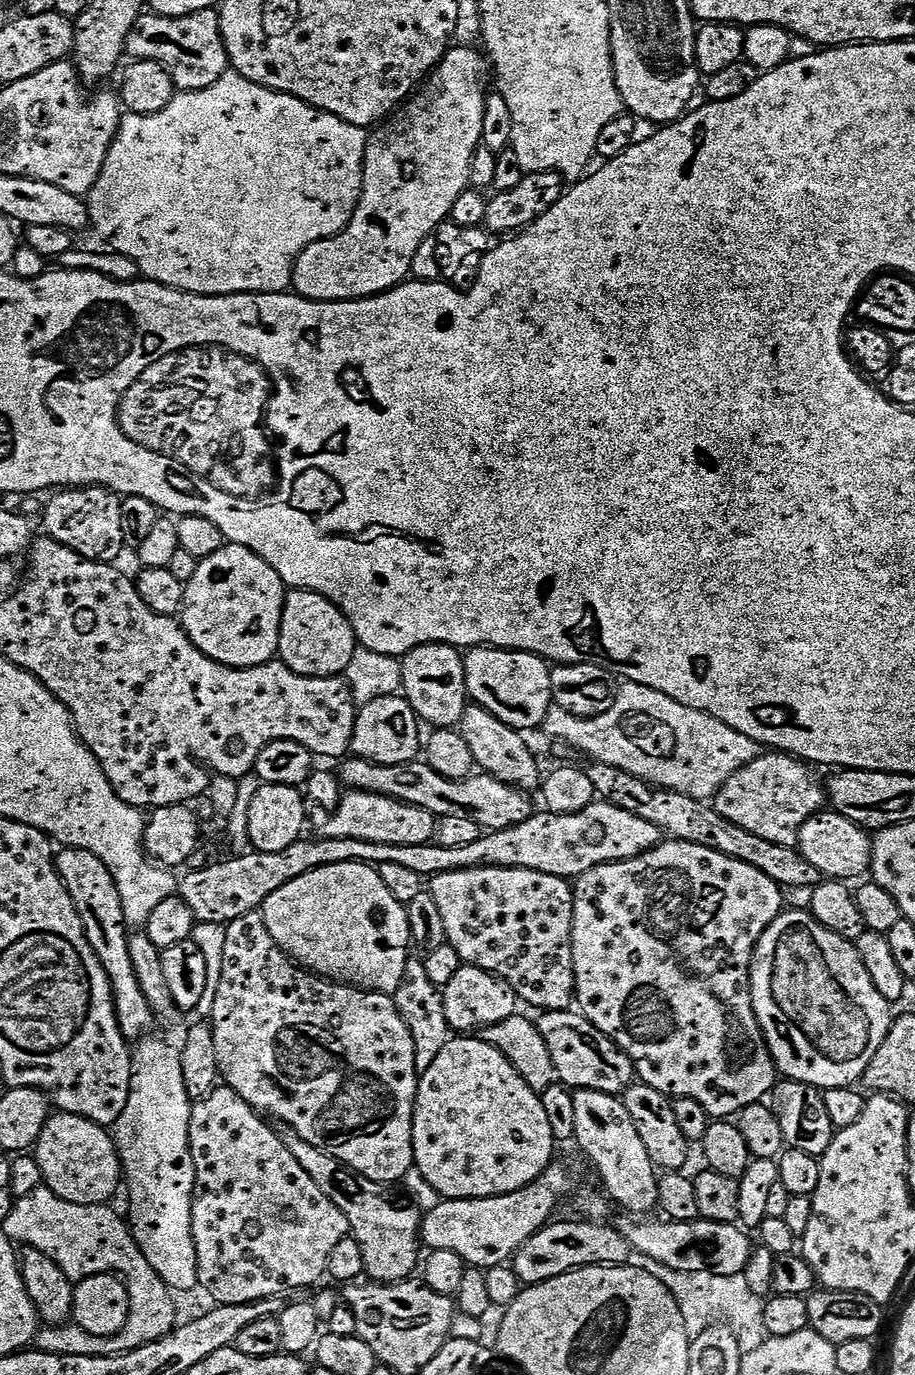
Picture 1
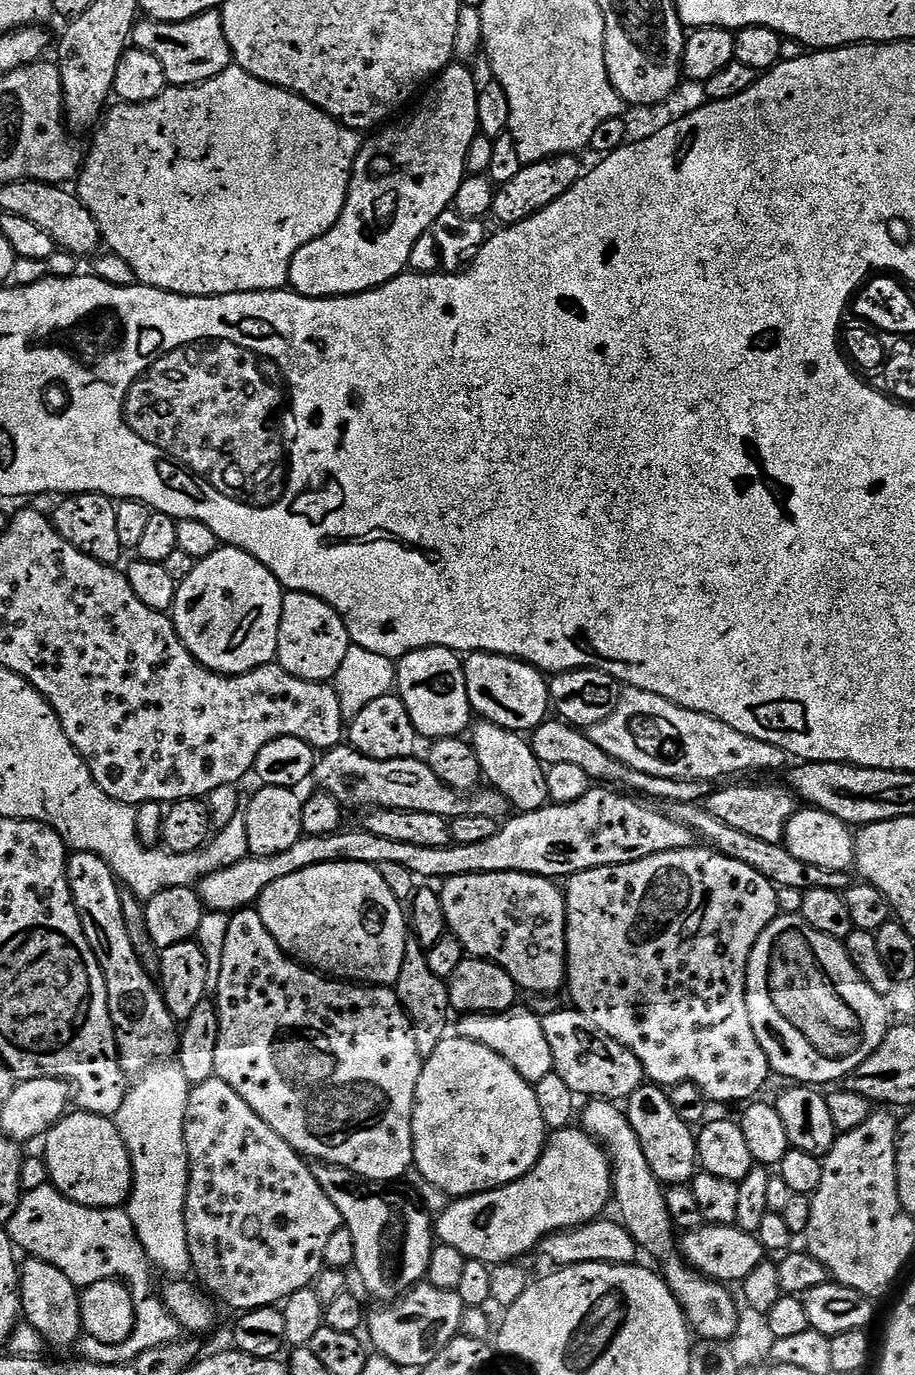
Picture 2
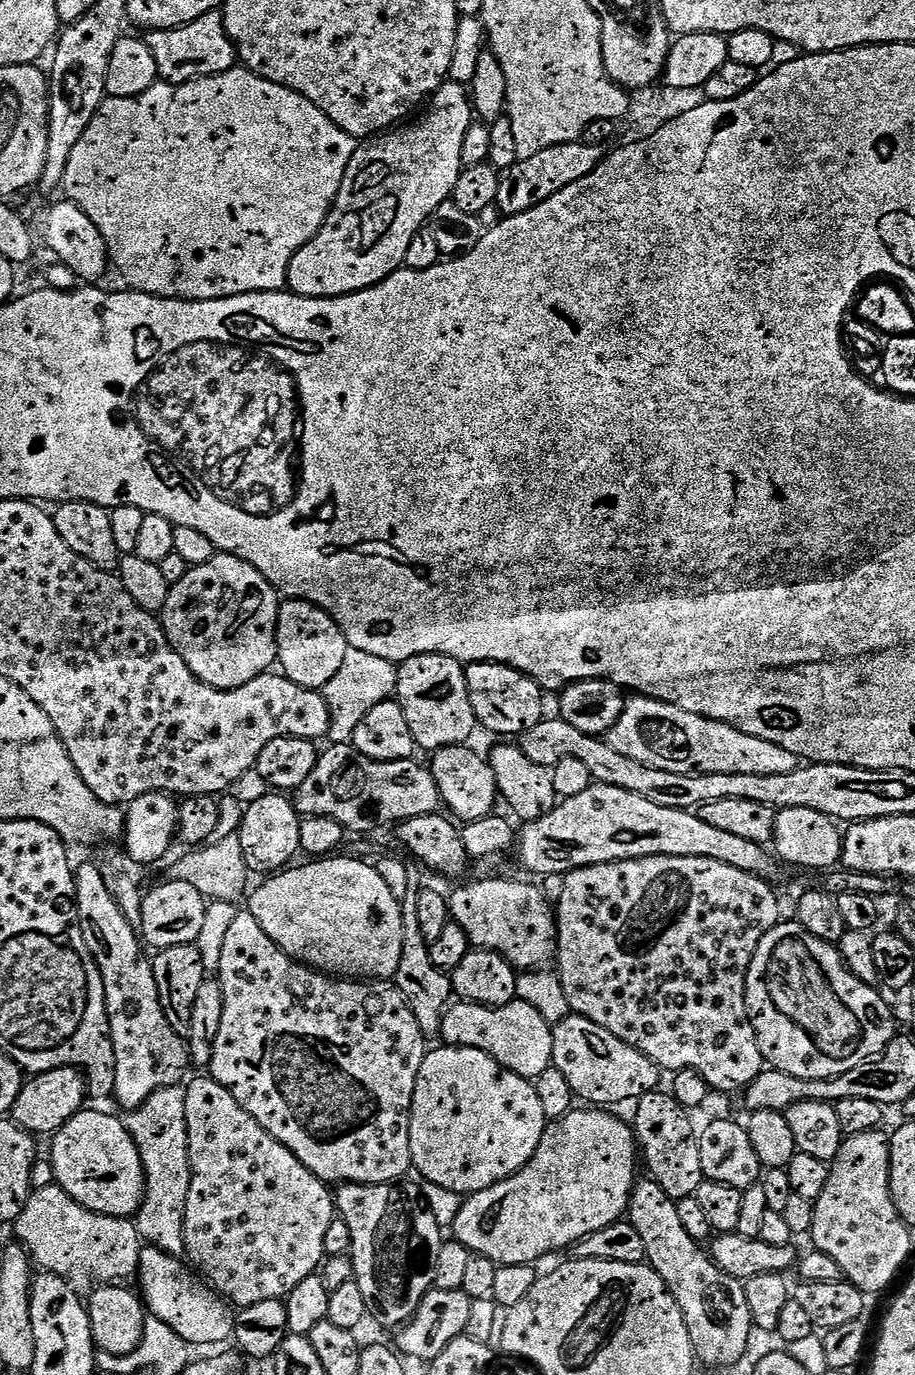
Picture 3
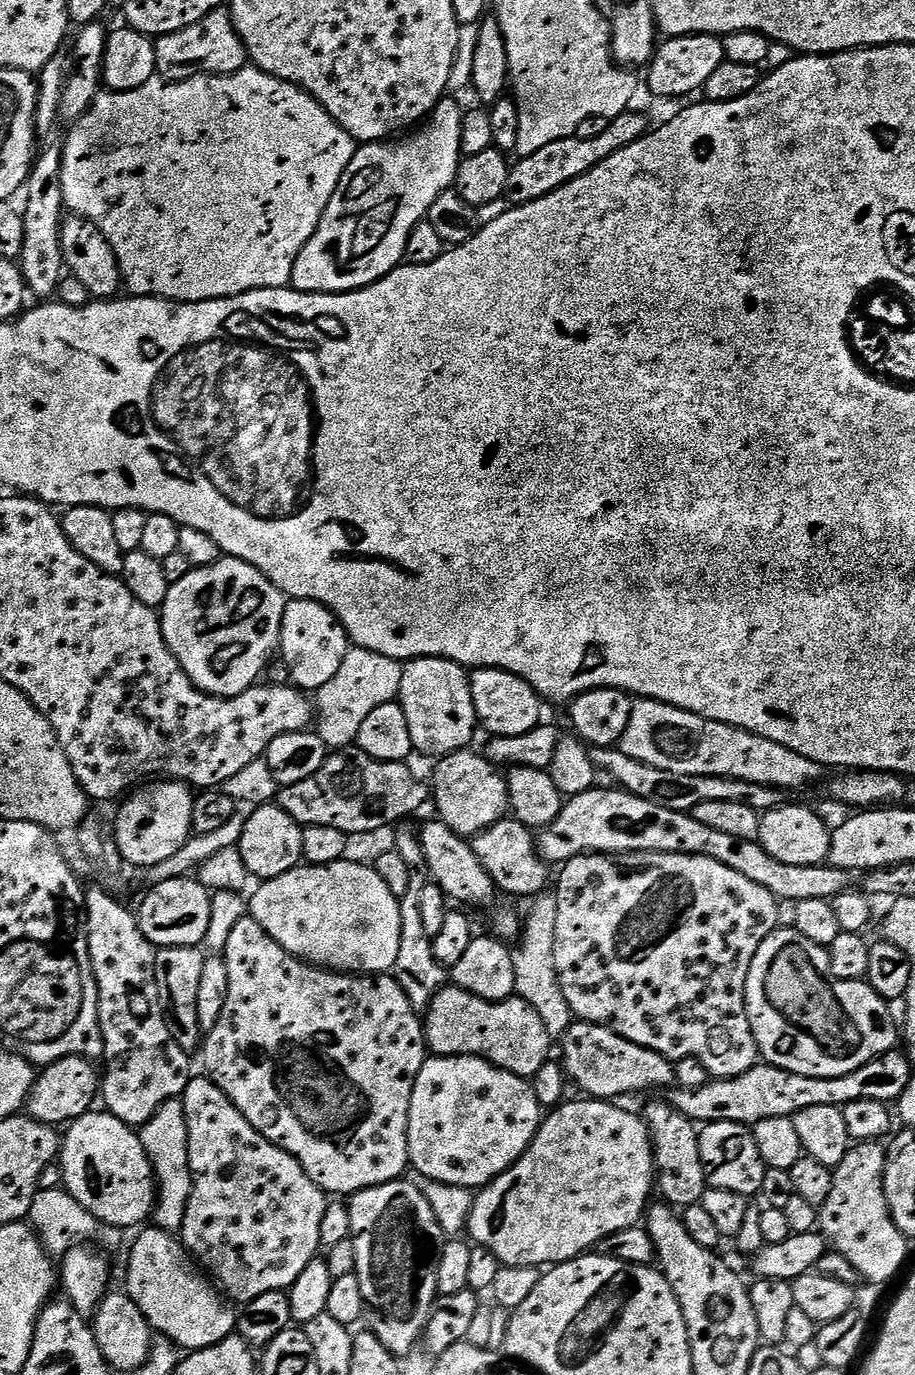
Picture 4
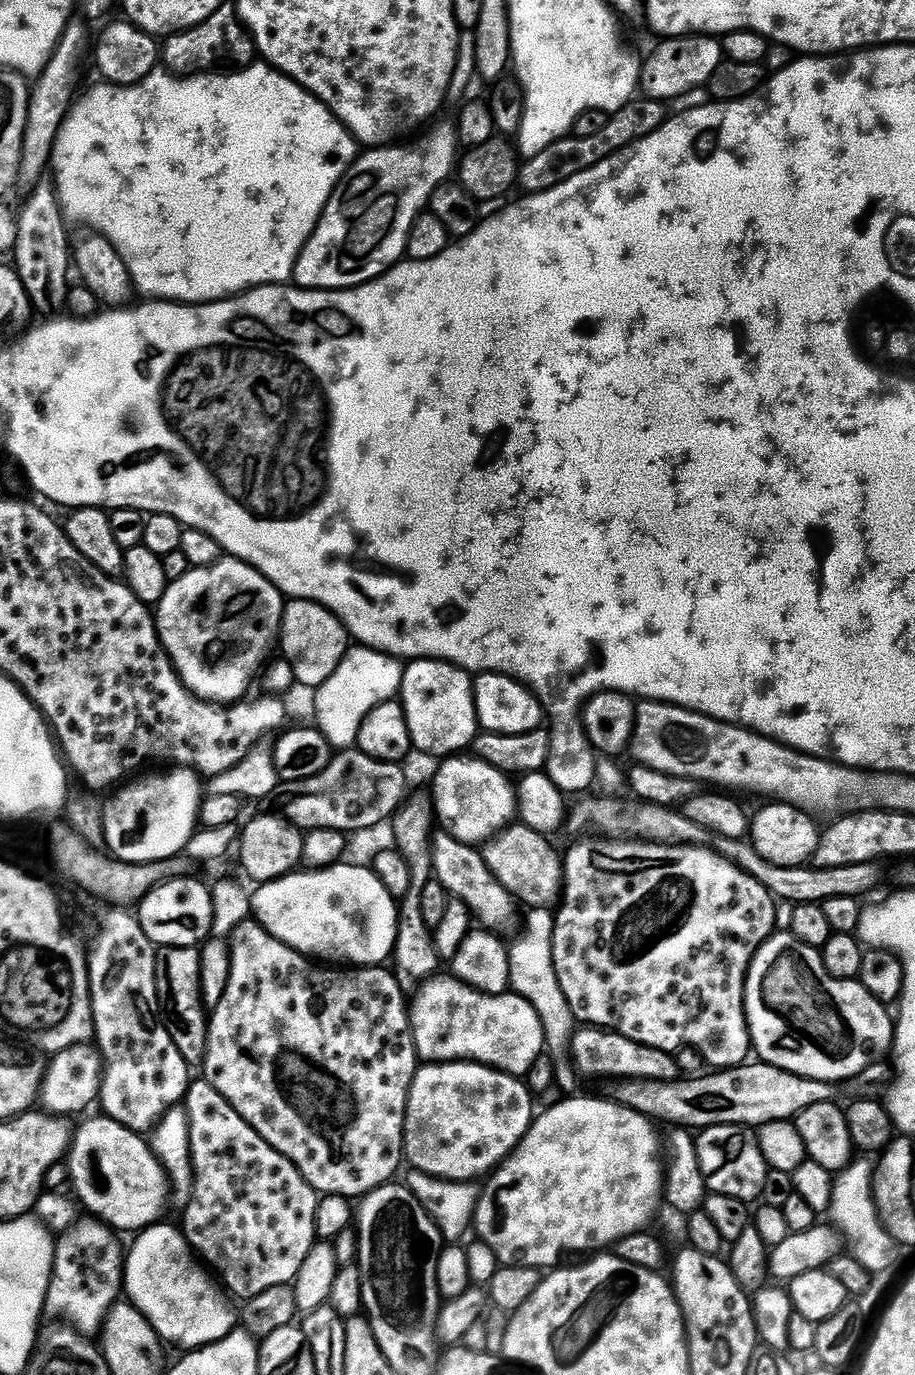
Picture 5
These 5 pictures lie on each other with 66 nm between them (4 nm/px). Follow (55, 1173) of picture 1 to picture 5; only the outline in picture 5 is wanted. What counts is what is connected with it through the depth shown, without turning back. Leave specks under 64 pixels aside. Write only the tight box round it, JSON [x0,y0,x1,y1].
[66,1115,170,1233]

